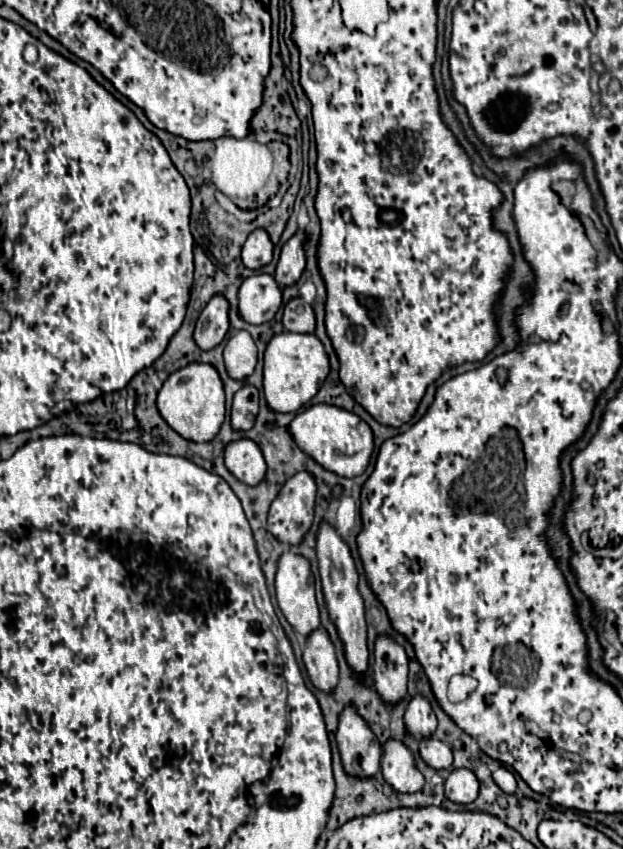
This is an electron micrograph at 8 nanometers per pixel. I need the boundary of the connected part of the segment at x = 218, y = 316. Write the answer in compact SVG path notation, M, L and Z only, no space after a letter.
M220 294L206 304L202 314L198 316L196 330L194 330L194 340L202 350L212 350L224 340L230 328L228 312L230 312L230 304Z

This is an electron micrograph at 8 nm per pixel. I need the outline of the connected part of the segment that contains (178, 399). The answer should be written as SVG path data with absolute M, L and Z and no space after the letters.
M192 362L168 376L158 392L158 410L168 426L192 442L212 442L224 422L224 384L214 366Z

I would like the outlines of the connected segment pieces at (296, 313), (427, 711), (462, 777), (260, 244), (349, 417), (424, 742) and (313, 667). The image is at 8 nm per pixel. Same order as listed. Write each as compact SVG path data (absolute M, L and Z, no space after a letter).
M292 298L284 308L282 324L288 332L300 332L300 334L314 332L316 316L314 316L312 306L308 302L304 302L302 298Z
M412 696L404 714L404 722L406 730L414 736L430 736L438 724L430 700L424 696Z
M454 768L446 778L446 796L452 802L468 804L478 796L478 778L468 768Z
M258 228L254 230L248 240L244 242L242 246L242 260L244 260L244 266L246 268L252 268L252 270L258 270L266 264L270 264L272 260L272 250L274 250L274 244L268 236L266 230Z
M326 404L308 406L306 410L294 416L288 430L302 452L310 454L320 466L338 476L346 478L360 476L368 468L370 456L374 452L374 436L370 426L356 414L350 414L348 410L342 410L338 406L326 406Z
M430 736L430 738L422 738L420 740L420 756L424 758L424 762L436 770L448 768L452 766L452 750L446 742Z
M316 628L304 642L304 664L312 684L324 692L332 692L338 682L338 662L334 644L326 628Z

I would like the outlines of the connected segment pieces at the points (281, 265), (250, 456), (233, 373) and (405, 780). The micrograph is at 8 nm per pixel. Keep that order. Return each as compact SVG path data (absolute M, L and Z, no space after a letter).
M296 232L282 248L280 254L280 262L276 266L276 282L280 286L290 286L294 282L298 282L304 266L306 266L306 244L308 236L306 232Z
M238 440L226 446L226 468L244 484L256 486L266 476L266 462L260 448L252 440Z
M246 330L234 332L224 348L224 362L230 378L244 380L256 368L256 344Z
M390 738L384 746L382 774L384 780L398 792L416 792L424 786L424 776L416 768L412 750L396 738Z

